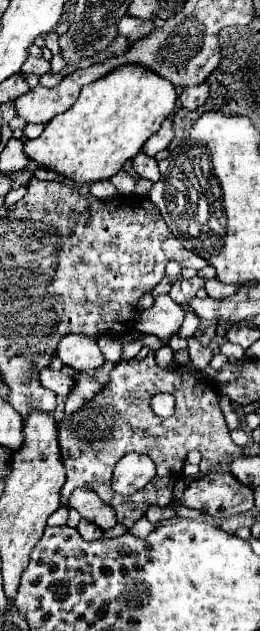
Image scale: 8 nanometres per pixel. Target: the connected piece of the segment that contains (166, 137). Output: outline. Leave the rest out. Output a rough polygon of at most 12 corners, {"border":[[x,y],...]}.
{"border":[[171,121],[161,125],[149,141],[143,153],[155,157],[169,147],[173,139]]}

